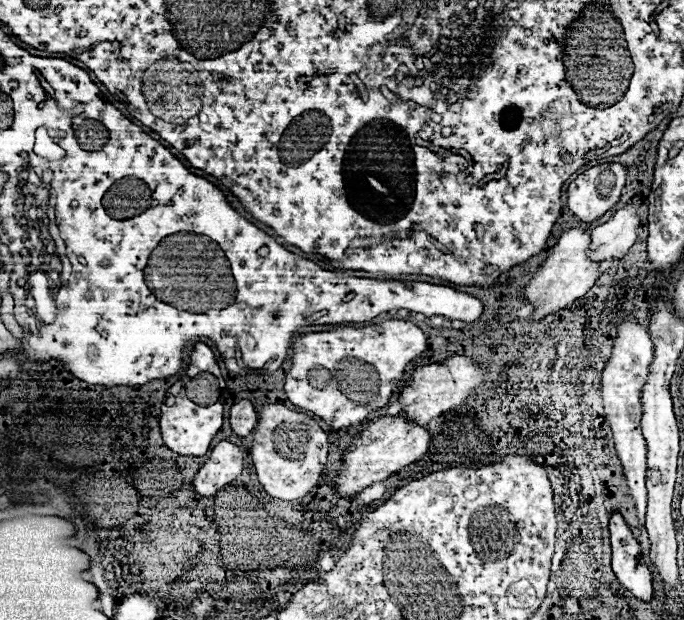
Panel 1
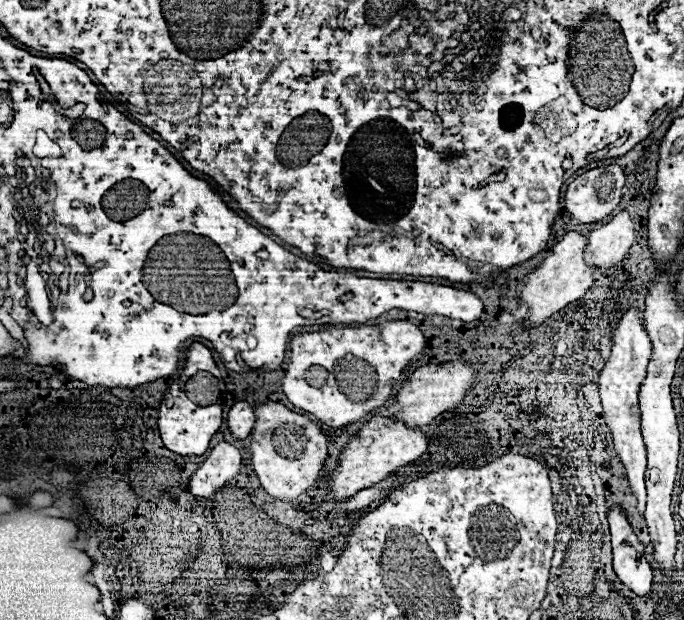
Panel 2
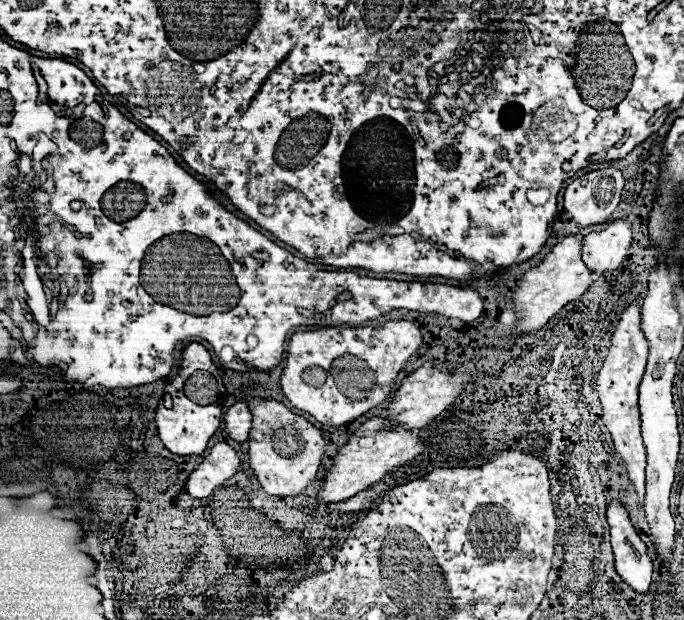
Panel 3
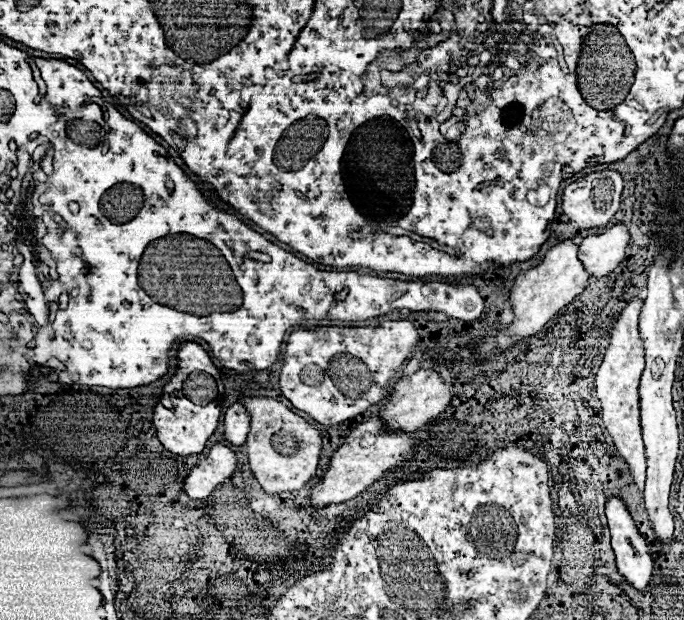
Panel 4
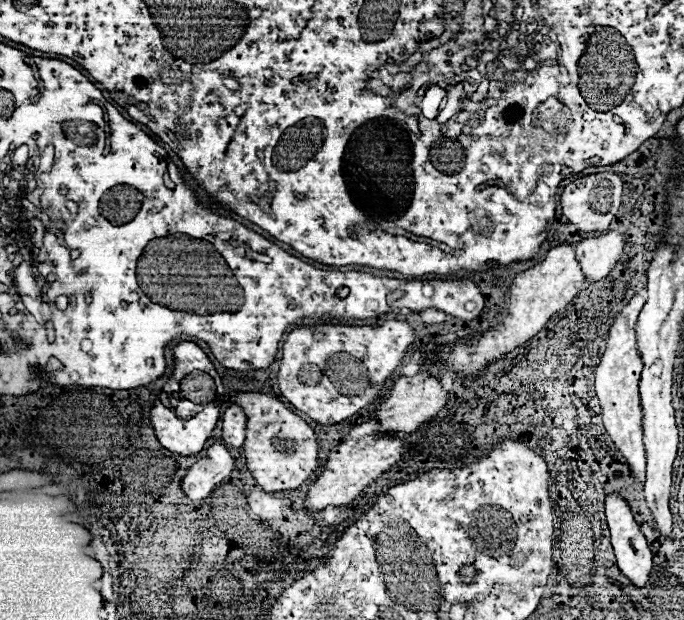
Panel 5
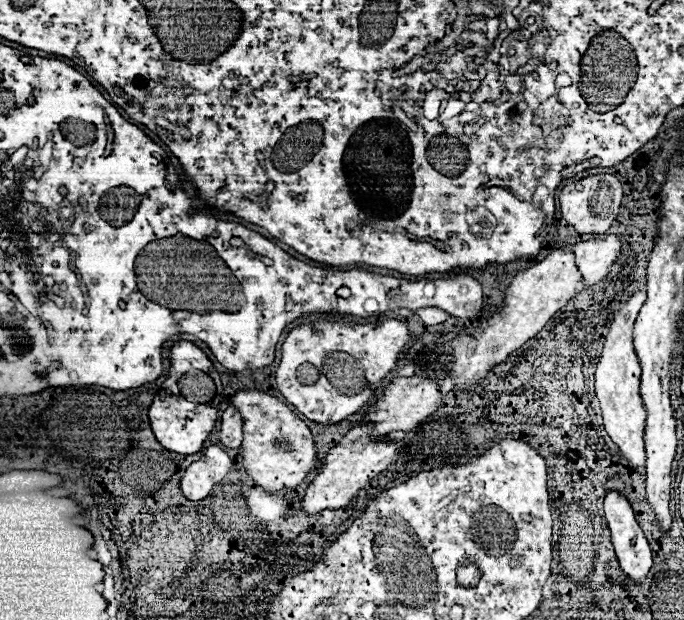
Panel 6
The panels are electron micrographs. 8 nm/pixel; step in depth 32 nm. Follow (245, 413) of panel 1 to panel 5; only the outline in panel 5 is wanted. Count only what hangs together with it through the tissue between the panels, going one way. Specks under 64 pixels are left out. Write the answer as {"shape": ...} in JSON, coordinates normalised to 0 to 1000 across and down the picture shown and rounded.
{"shape":[[[339,652],[327,665],[325,706],[339,723],[351,723],[357,716],[357,706],[360,706],[360,671],[357,671],[357,661],[351,655],[345,655],[345,652]]]}

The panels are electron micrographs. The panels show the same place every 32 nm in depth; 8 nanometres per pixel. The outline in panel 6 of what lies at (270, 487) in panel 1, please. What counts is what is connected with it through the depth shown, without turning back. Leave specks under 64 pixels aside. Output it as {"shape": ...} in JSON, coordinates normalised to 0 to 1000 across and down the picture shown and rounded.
{"shape":[[[351,629],[339,642],[357,674],[354,742],[360,761],[389,794],[430,790],[462,752],[462,716],[453,690],[406,642],[380,629]]]}

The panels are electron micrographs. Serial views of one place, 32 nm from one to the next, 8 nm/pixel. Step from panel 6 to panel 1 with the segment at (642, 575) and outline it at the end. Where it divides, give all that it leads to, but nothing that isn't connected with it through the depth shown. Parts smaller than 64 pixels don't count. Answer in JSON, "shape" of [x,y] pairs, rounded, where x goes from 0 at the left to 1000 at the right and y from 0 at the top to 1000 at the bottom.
{"shape":[[[906,829],[892,832],[892,871],[895,871],[895,919],[904,939],[921,952],[933,968],[953,968],[953,926],[939,906],[936,877],[927,871],[918,845]]]}

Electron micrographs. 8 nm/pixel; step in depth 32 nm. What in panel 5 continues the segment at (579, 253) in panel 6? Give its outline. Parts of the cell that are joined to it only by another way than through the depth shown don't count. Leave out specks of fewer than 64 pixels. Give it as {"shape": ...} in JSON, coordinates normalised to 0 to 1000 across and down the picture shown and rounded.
{"shape":[[[889,371],[886,377],[857,384],[842,394],[842,416],[860,448],[860,455],[874,455],[904,426],[912,410],[915,377],[904,371]]]}

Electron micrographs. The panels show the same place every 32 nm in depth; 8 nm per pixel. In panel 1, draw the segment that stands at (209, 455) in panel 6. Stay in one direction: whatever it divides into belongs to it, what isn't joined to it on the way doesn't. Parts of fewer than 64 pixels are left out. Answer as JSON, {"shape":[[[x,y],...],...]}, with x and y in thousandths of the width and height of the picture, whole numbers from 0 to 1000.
{"shape":[[[322,713],[284,771],[284,790],[295,800],[313,800],[322,787],[354,765],[357,726],[339,713]]]}

